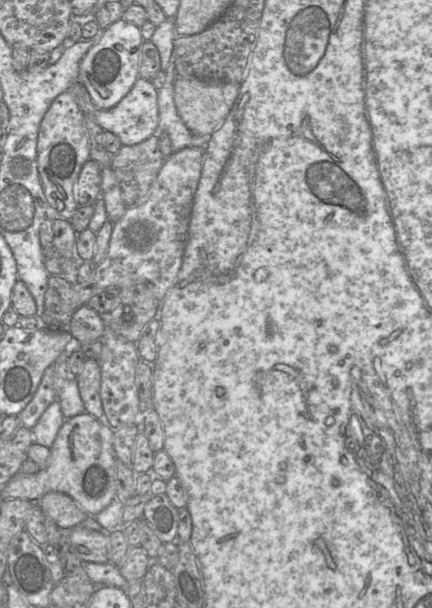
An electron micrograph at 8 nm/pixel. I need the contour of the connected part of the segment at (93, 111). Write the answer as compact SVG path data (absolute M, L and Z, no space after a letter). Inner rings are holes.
M139 77L126 96L116 106L108 110L95 107L87 89L81 83L75 83L68 91L71 92L85 116L91 117L104 131L112 132L118 136L124 146L139 144L156 134L158 130L158 90L149 80Z

